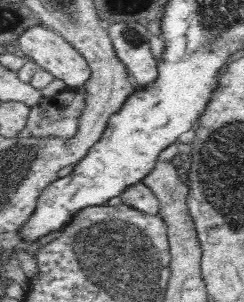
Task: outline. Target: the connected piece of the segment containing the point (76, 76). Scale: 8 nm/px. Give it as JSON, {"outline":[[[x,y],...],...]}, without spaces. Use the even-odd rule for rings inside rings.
{"outline":[[[44,25],[30,26],[28,30],[24,30],[18,38],[16,38],[16,49],[29,57],[33,62],[40,65],[52,75],[54,79],[63,80],[67,86],[71,88],[74,86],[82,87],[86,80],[90,79],[91,71],[86,63],[86,59],[74,48],[68,41],[56,32]]]}

